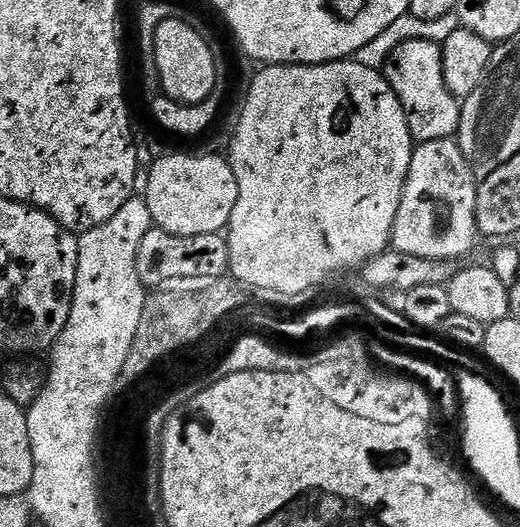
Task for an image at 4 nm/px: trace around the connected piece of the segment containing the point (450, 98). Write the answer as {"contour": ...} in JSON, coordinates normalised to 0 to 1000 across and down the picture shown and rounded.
{"contour":[[[777,76],[746,106],[746,116],[735,123],[738,146],[746,152],[748,163],[758,171],[758,178],[773,194],[777,214],[788,239],[788,254],[794,268],[813,269],[819,266],[860,266],[875,260],[877,241],[885,235],[885,197],[887,192],[865,171],[854,154],[854,135],[850,133],[848,85],[831,76]]]}

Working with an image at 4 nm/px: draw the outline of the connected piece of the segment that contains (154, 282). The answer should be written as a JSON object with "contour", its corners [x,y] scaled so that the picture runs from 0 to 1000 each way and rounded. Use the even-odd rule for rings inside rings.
{"contour":[[[294,429],[265,459],[262,510],[269,539],[279,548],[302,546],[312,535],[327,535],[327,528],[427,528],[444,518],[442,467],[437,446],[365,444],[344,448]]]}

